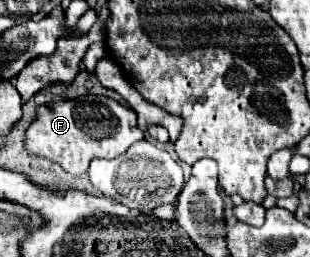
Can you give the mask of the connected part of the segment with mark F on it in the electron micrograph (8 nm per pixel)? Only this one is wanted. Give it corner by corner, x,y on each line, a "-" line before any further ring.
57,97
55,101
45,103
37,109
37,117
31,121
23,137
23,147
31,155
61,165
69,175
83,175
91,159
113,159
125,153
129,145
143,139
145,135
137,129
135,111
111,97

